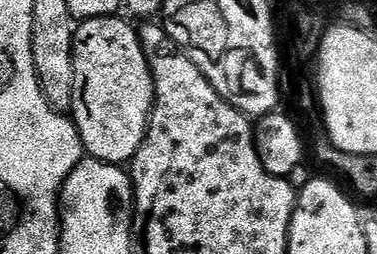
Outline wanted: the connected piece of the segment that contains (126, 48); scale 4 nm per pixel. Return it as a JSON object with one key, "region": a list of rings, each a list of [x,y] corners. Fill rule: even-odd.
{"region":[[[112,16],[110,18],[89,18],[78,23],[75,31],[75,43],[73,44],[73,104],[71,105],[69,114],[75,123],[75,127],[79,130],[79,135],[83,141],[84,151],[90,157],[96,158],[99,162],[107,162],[110,166],[123,166],[130,163],[134,158],[137,148],[141,148],[143,137],[147,131],[147,121],[151,119],[151,106],[155,102],[155,85],[153,84],[153,76],[151,75],[151,65],[147,63],[148,51],[143,49],[139,42],[139,35],[136,27],[123,16]]]}

